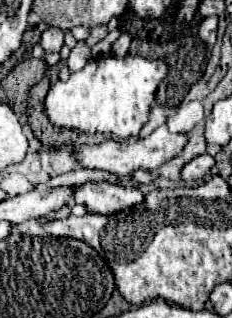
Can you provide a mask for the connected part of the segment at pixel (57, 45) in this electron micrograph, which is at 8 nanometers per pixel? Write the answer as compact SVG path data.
M49 27L41 37L41 47L47 51L61 51L63 47L63 31Z

